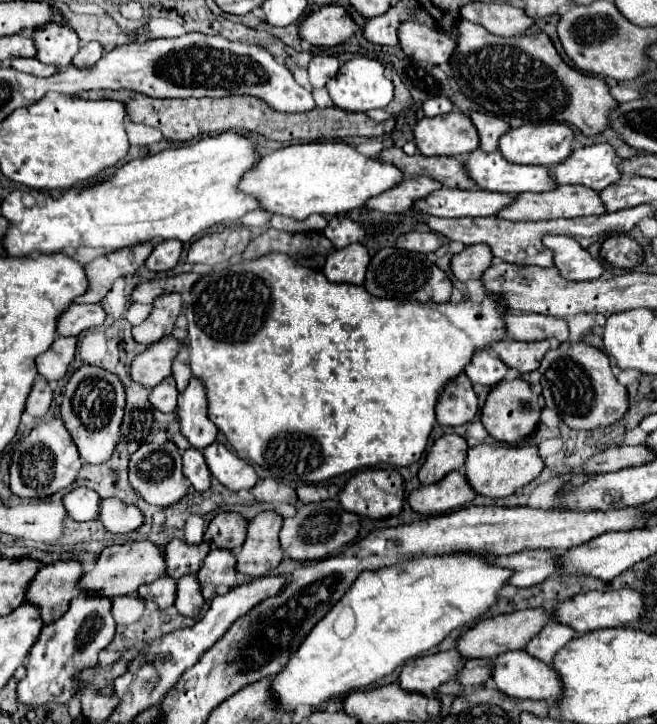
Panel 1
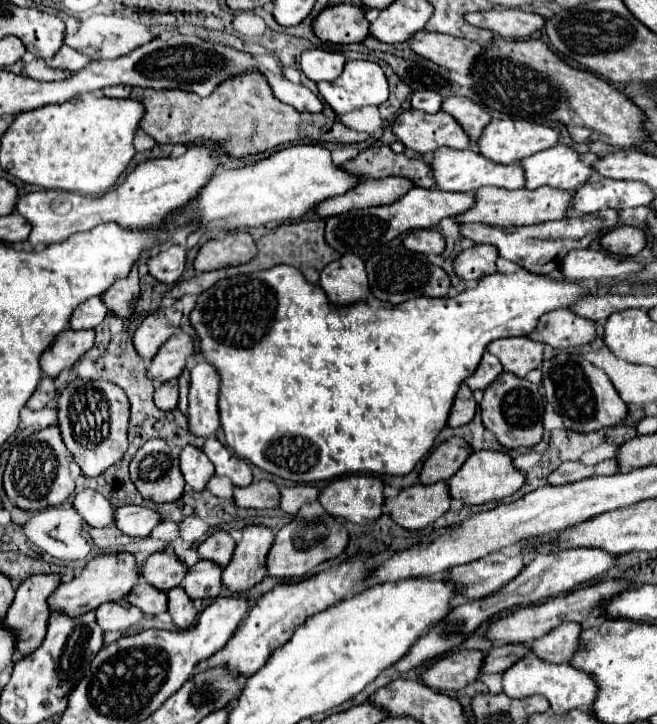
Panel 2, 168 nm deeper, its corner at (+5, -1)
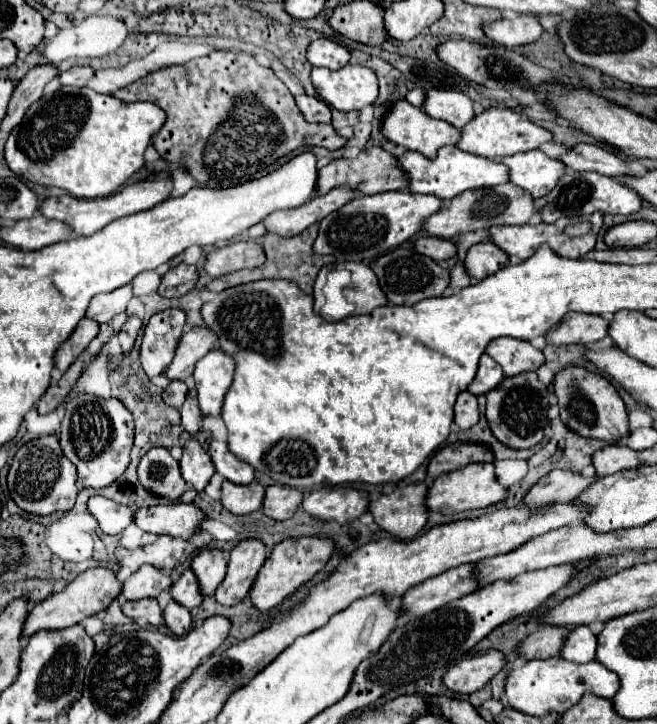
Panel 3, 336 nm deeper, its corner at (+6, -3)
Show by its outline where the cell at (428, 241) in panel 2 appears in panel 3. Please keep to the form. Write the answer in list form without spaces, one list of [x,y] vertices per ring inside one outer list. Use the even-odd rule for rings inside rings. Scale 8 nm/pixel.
[[[423,236],[415,242],[415,252],[433,260],[449,260],[451,256],[455,256],[455,244],[437,236]]]

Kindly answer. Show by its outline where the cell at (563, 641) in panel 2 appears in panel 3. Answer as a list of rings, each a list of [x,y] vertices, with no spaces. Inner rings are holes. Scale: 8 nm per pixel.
[[[575,626],[565,636],[559,654],[561,654],[561,658],[565,658],[569,662],[585,664],[595,658],[595,648],[597,648],[597,638],[589,630],[589,626]]]

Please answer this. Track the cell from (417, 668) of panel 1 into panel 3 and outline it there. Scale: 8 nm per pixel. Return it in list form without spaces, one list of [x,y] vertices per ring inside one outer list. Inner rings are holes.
[[[483,650],[457,662],[443,676],[443,684],[455,694],[471,694],[483,688],[505,664],[499,650]]]

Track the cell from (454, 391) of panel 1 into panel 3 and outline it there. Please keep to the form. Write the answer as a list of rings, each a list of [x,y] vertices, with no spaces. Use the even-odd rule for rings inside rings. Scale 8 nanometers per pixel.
[[[461,392],[455,402],[455,424],[461,430],[467,430],[479,422],[479,410],[477,410],[477,398],[471,392]]]

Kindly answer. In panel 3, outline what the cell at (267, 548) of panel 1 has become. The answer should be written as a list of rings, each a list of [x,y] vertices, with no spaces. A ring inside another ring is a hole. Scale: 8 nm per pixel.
[[[257,538],[241,540],[231,550],[227,576],[215,590],[217,602],[223,606],[233,606],[241,602],[249,594],[265,558],[267,558],[267,548],[261,540]]]

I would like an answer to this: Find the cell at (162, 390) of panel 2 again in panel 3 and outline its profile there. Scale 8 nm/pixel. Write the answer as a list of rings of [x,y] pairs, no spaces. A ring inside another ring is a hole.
[[[175,380],[175,382],[171,382],[165,390],[163,390],[163,402],[167,404],[167,406],[173,406],[173,408],[181,408],[183,406],[183,402],[185,402],[185,396],[187,396],[187,386],[185,386],[185,382],[179,382],[179,380]]]

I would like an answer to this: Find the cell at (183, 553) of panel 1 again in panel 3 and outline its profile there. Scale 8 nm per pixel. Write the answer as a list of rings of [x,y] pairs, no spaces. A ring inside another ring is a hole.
[[[145,564],[137,572],[133,572],[125,582],[123,582],[123,596],[127,600],[139,600],[139,598],[157,598],[161,590],[169,588],[173,580],[163,574],[159,568]]]

